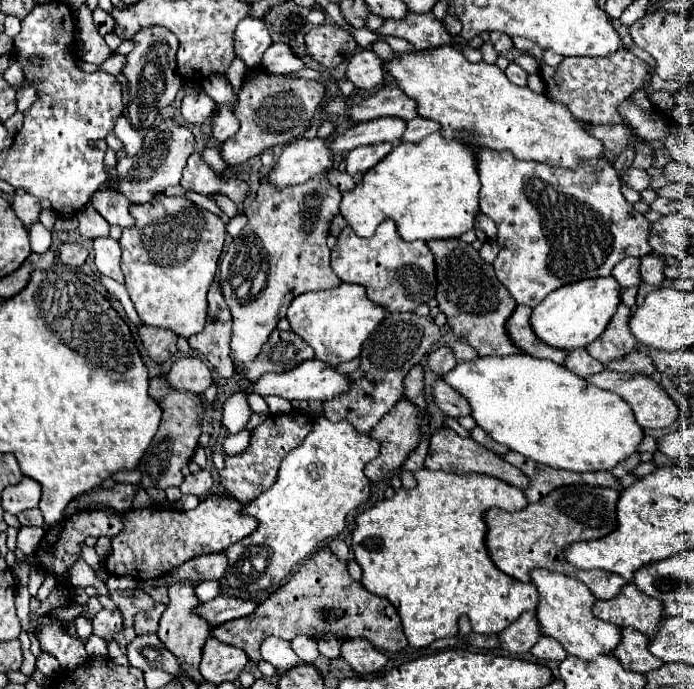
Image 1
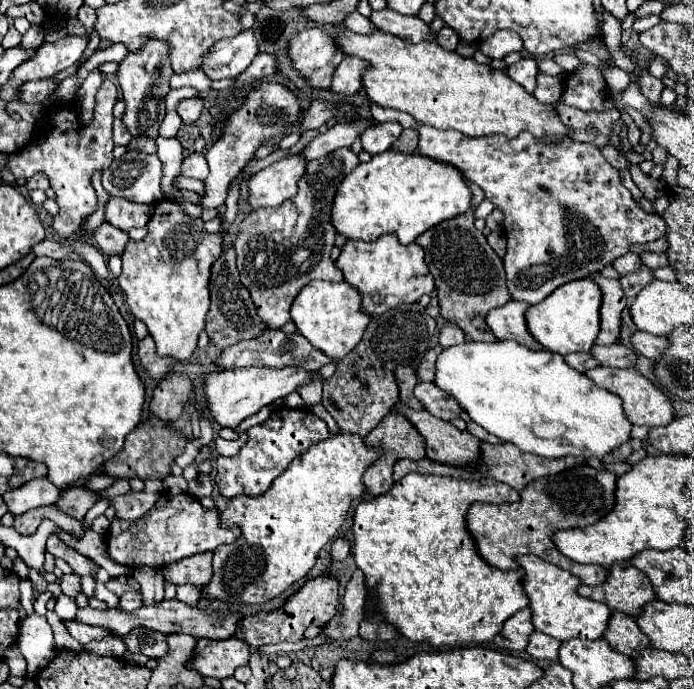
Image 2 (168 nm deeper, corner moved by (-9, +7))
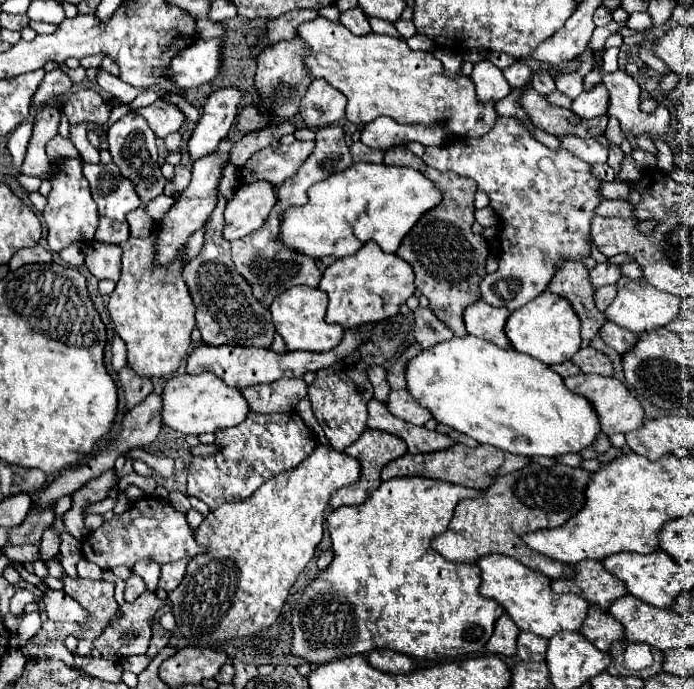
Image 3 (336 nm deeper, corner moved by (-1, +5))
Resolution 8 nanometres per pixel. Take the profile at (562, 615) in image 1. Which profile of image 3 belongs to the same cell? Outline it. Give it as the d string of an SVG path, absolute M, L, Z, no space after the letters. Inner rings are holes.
M493 553L479 559L477 567L481 569L483 579L481 595L499 601L521 631L531 631L535 635L551 639L559 631L579 631L581 623L585 623L589 603L581 595L553 593L551 579L547 575L521 565L517 559Z

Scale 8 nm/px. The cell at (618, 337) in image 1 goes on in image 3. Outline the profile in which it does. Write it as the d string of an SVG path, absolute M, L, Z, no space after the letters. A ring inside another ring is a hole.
M563 261L553 281L549 283L547 291L553 291L569 299L569 303L573 305L583 323L581 339L585 343L589 343L589 339L595 339L599 335L599 329L607 321L607 315L603 311L597 311L597 305L593 303L593 295L597 289L589 283L589 271L585 269L583 263Z

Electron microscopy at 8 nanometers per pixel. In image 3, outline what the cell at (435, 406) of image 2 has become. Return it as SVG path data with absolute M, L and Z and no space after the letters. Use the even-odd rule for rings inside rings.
M407 389L401 391L391 391L389 401L387 401L389 411L393 411L393 415L397 415L403 421L409 421L413 425L425 425L433 415L429 415L429 411L425 411L425 407L421 407L413 395L409 395Z

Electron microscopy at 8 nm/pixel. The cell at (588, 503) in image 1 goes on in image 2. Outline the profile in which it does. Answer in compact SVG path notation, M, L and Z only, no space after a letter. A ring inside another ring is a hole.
M589 465L571 467L559 475L551 477L539 477L531 481L521 493L517 503L473 503L467 511L467 529L475 541L479 557L487 561L487 565L497 567L501 571L517 569L513 565L517 555L535 555L545 561L549 561L555 567L561 567L565 571L571 571L571 575L579 577L585 585L599 585L607 577L607 569L597 565L579 565L569 561L565 555L557 551L553 541L549 539L555 531L565 527L585 527L595 523L599 517L603 517L607 511L611 511L615 499L615 481L617 477L609 471L599 471Z

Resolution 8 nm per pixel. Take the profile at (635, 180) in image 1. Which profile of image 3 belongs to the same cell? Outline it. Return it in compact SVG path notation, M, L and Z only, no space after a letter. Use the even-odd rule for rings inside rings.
M567 135L567 137L559 137L559 141L565 149L575 153L583 161L587 161L589 165L607 163L607 149L601 147L595 139L581 139L575 135Z

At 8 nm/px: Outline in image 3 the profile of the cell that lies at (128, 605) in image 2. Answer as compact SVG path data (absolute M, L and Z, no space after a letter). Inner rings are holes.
M131 575L131 577L125 581L125 601L127 601L127 603L135 601L143 591L145 591L145 583L141 581L141 577Z

